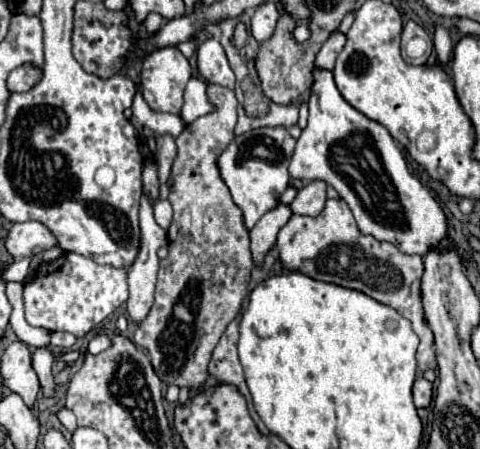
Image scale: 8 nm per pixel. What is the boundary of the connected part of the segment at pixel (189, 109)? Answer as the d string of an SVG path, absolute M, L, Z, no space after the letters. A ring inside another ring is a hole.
M192 78L186 84L186 90L184 90L184 106L182 106L180 118L186 124L190 124L196 118L206 116L206 114L210 114L214 110L216 110L216 106L206 96L206 84L200 78Z

